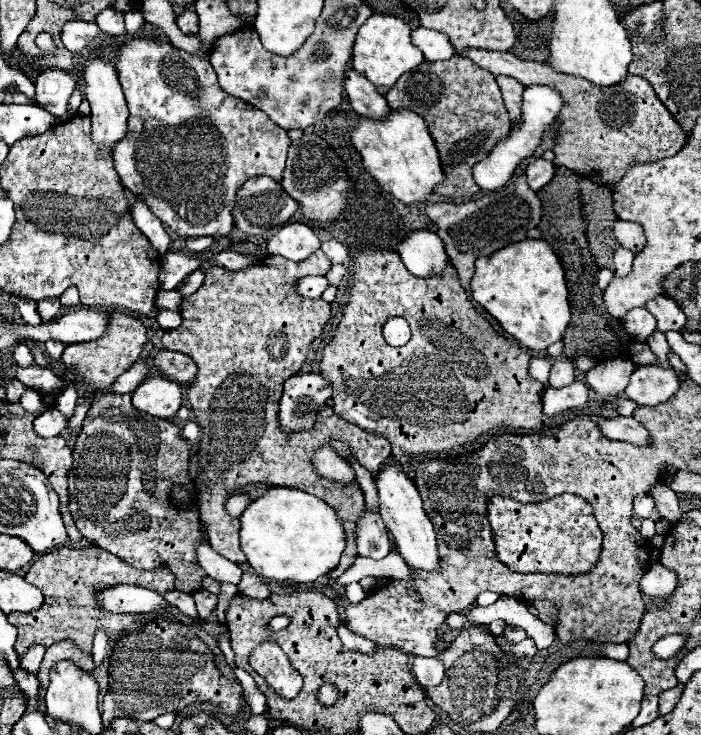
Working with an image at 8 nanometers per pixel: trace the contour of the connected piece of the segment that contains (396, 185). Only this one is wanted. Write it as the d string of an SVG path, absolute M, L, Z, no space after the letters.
M408 108L390 110L388 118L378 122L372 118L360 118L352 130L352 144L362 156L364 168L386 192L404 204L424 202L432 194L432 188L444 180L440 158L428 126L416 112Z

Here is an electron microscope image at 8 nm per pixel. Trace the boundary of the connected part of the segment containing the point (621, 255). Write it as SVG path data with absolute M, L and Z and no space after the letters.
M618 248L616 250L616 256L614 256L614 264L616 264L616 270L614 270L614 276L628 276L630 270L632 270L632 260L634 260L634 254L628 252L626 248Z

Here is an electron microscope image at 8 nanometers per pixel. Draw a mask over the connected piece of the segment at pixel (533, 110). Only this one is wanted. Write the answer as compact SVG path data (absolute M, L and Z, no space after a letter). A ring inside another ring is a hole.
M540 84L526 86L522 98L524 100L522 100L520 120L518 120L518 124L512 126L508 138L500 140L484 160L480 160L478 164L474 164L474 170L472 170L474 182L484 192L494 192L496 188L502 188L510 180L510 176L516 172L516 168L520 166L520 162L536 154L536 150L538 150L540 142L542 142L542 134L558 118L560 110L564 106L564 100L562 100L562 96L560 96L560 92L556 88L548 88L548 86L540 86Z

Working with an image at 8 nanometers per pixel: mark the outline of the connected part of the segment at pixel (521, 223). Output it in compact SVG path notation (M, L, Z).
M526 176L512 178L510 184L502 190L496 190L492 196L480 196L470 202L460 204L428 204L428 216L438 226L438 236L444 240L448 258L452 260L458 276L464 284L464 290L470 292L470 280L474 272L474 260L478 256L488 256L512 242L526 238L530 228L536 228L542 218L542 204L536 192L526 184Z

